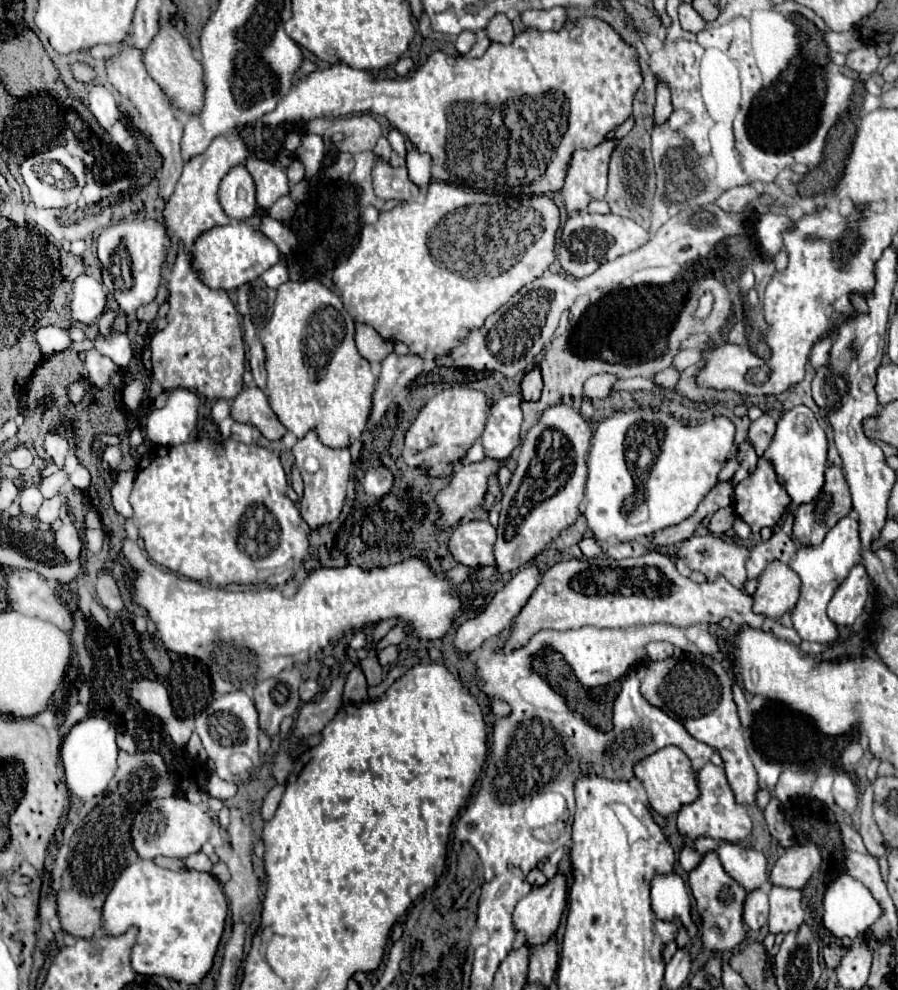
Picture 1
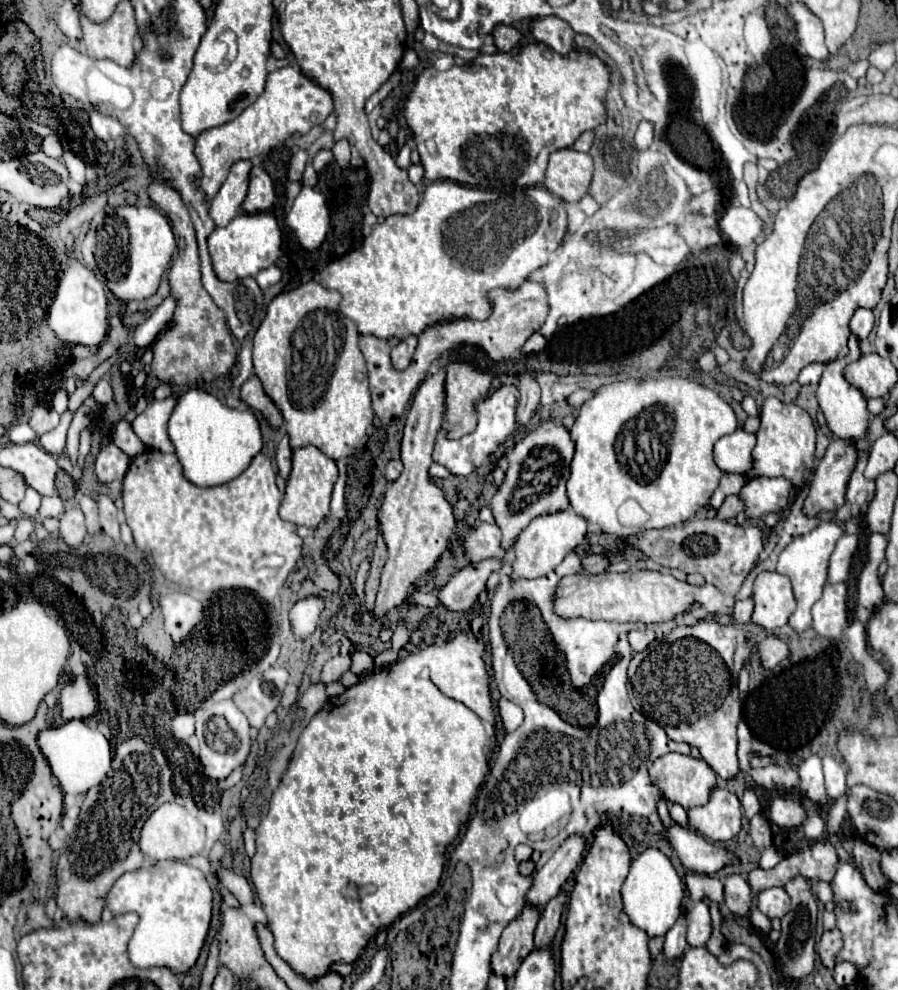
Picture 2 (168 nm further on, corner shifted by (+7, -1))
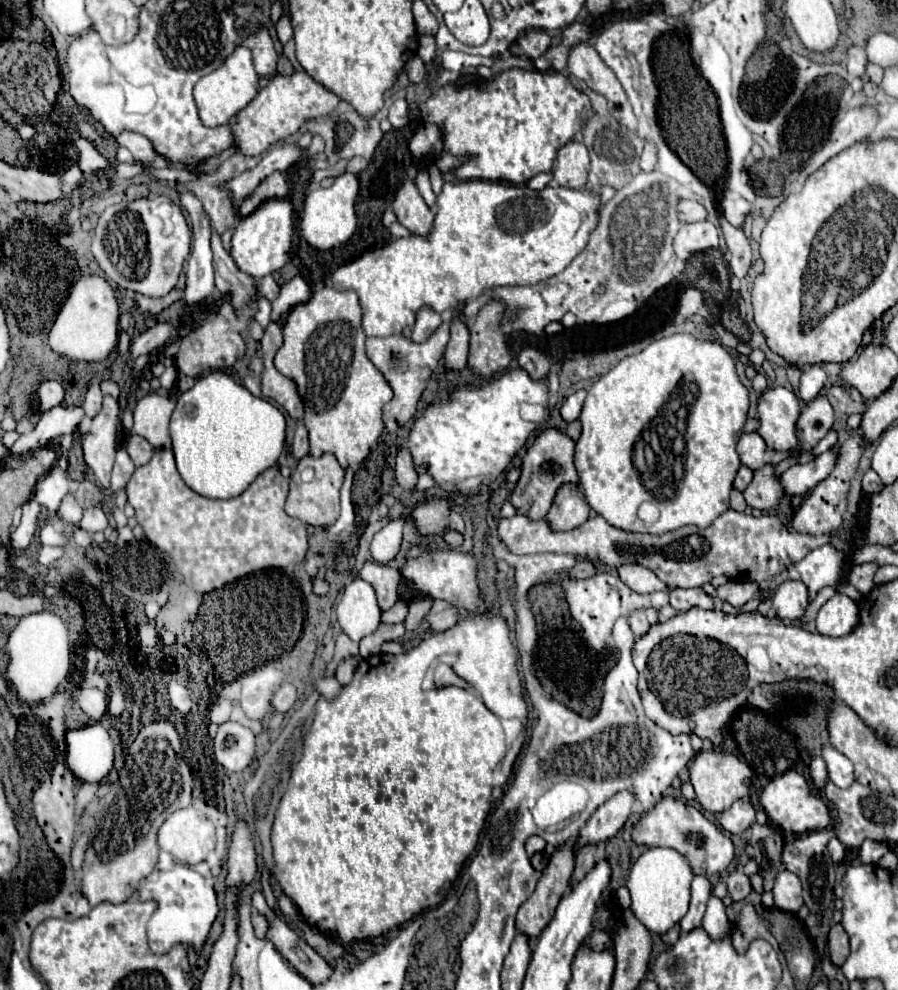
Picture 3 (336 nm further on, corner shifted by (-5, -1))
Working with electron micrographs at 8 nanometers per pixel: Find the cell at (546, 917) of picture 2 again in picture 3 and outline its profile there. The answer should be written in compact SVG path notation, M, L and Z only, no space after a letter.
M596 846L580 848L578 854L576 854L576 866L574 866L568 888L572 888L572 884L578 884L594 868L594 864L596 864Z

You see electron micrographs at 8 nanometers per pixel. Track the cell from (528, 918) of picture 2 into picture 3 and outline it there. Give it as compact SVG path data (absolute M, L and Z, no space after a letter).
M574 848L556 850L550 856L548 870L542 874L534 894L520 906L516 916L516 932L536 940L540 932L550 924L556 904L568 888L570 874L574 870Z

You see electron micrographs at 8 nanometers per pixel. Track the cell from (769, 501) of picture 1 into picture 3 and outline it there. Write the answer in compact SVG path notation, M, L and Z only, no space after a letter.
M828 450L828 452L812 458L806 464L790 466L780 476L780 486L784 488L784 494L806 496L808 490L812 490L820 480L824 480L832 472L834 460L836 460L836 454L832 450Z

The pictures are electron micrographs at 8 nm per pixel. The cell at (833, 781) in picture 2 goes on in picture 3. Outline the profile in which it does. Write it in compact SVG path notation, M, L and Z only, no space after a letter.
M826 746L822 750L822 758L828 766L830 780L838 788L850 788L854 784L854 766L842 752L838 752L834 746Z

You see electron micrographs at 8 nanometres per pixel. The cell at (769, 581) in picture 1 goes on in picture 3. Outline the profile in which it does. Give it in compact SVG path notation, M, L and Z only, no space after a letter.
M786 580L772 596L772 608L782 620L800 620L808 608L808 590L798 580Z

